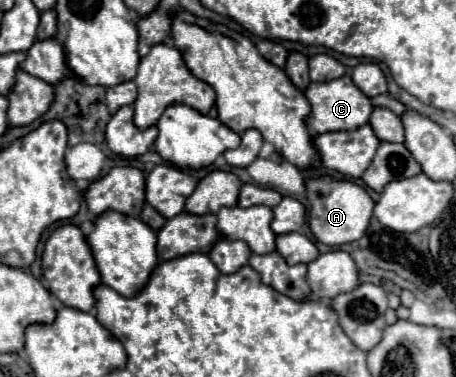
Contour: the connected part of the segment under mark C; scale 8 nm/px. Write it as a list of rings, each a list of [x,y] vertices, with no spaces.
[[[342,76],[336,80],[324,82],[324,84],[310,84],[304,94],[312,104],[312,114],[306,118],[306,124],[314,134],[338,132],[338,130],[356,130],[356,128],[368,124],[370,114],[374,110],[370,98],[354,86],[350,76]]]

